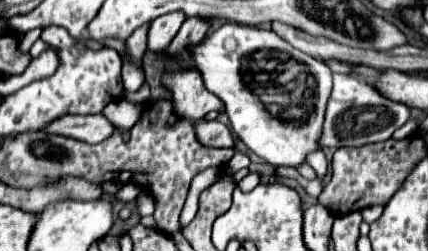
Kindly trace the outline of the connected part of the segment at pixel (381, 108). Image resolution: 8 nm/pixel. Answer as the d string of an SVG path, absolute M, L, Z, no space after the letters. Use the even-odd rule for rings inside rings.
M333 74L333 92L325 112L321 146L365 146L381 140L389 140L391 134L411 118L411 108L403 102L385 98L375 86L369 86L363 78Z

